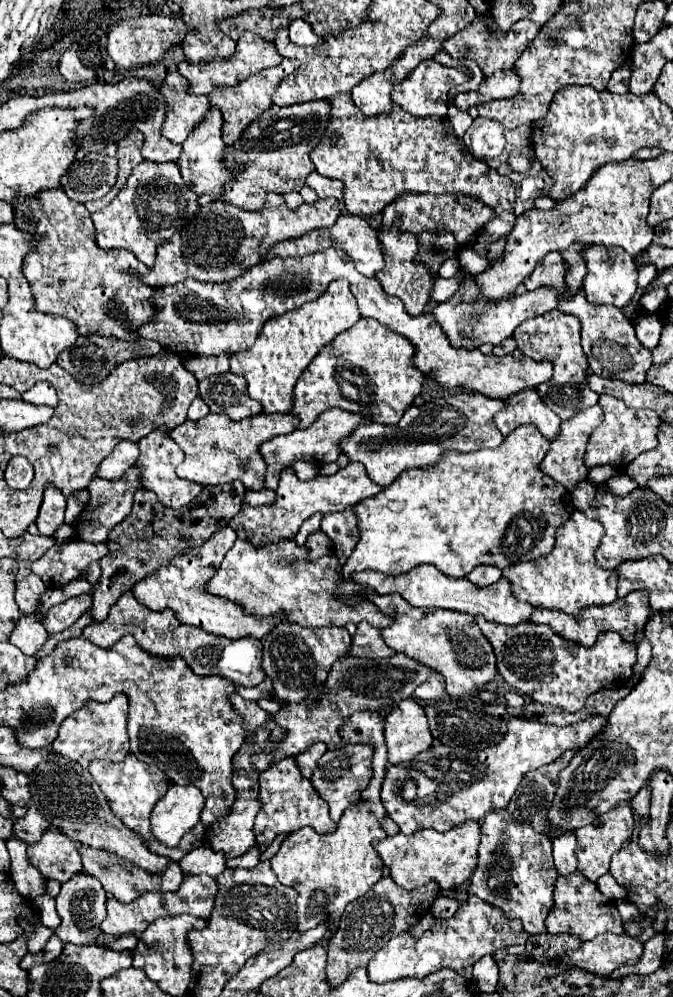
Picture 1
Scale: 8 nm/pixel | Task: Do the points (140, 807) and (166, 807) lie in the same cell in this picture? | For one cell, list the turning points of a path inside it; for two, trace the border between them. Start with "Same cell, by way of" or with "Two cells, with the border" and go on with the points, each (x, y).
Two cells, with the border (172, 783), (168, 790), (165, 790), (164, 796), (156, 803), (149, 818), (152, 835), (160, 843), (171, 847)

